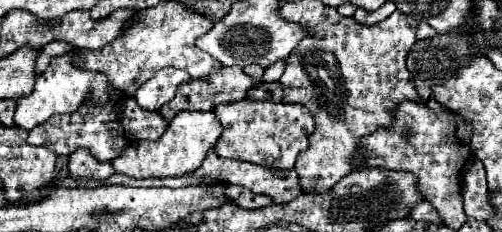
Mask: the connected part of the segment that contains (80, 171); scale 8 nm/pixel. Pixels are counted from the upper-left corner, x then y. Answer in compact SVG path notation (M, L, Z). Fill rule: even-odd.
M79 147L69 157L69 173L75 177L87 177L87 179L99 179L105 181L115 173L111 163L99 163L85 147Z

